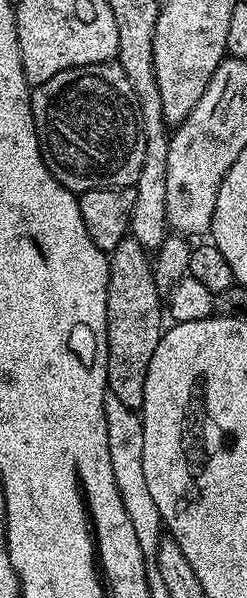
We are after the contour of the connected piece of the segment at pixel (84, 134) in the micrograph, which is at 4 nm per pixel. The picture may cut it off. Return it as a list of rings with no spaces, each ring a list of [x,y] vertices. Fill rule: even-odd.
[[[88,64],[63,70],[55,74],[55,78],[47,78],[47,82],[36,85],[30,91],[29,101],[43,162],[64,188],[80,194],[92,188],[132,188],[136,185],[143,166],[145,139],[141,137],[135,90],[131,90],[131,82],[127,82],[127,74],[123,74],[120,64]]]

